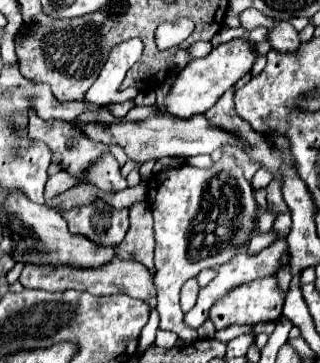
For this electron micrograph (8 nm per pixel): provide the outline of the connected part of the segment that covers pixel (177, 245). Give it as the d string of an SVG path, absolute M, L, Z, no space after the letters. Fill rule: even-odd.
M225 153L211 169L197 169L191 165L173 167L163 173L155 173L149 181L149 203L155 219L155 269L157 269L157 311L159 311L159 329L167 329L179 335L185 343L197 339L197 331L183 327L183 311L179 307L179 291L181 285L189 279L199 275L199 271L207 267L217 267L229 263L251 239L257 229L257 215L259 207L253 197L253 189L249 181L243 177L243 171L235 165L235 159Z

